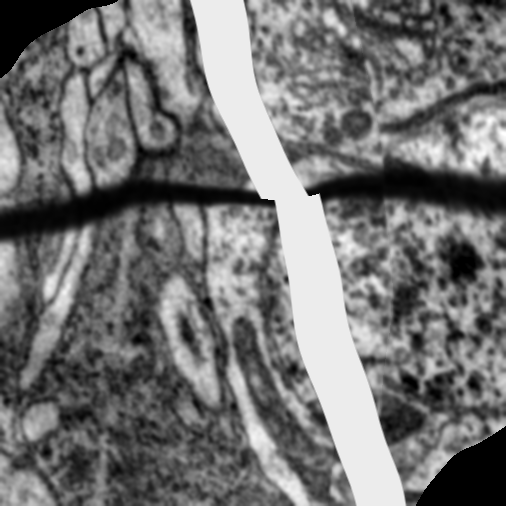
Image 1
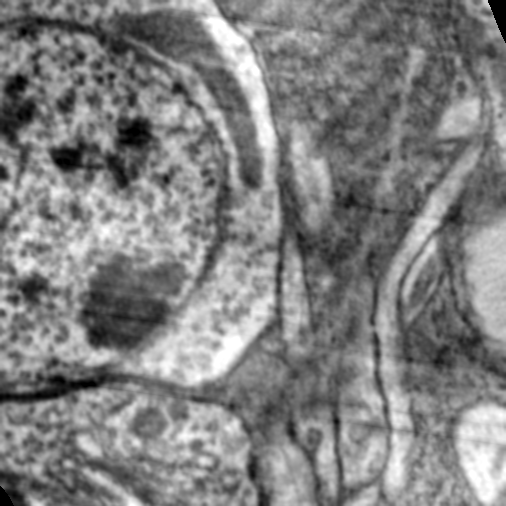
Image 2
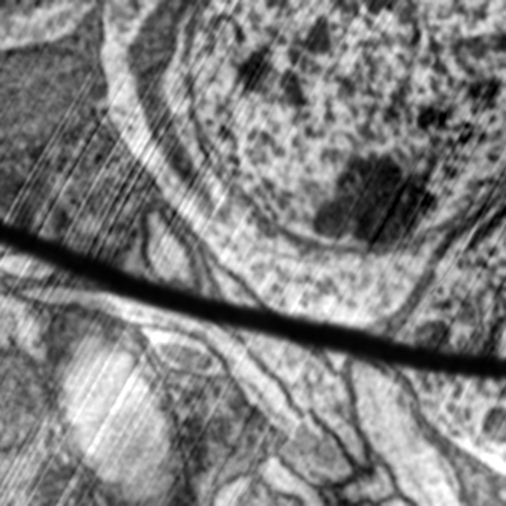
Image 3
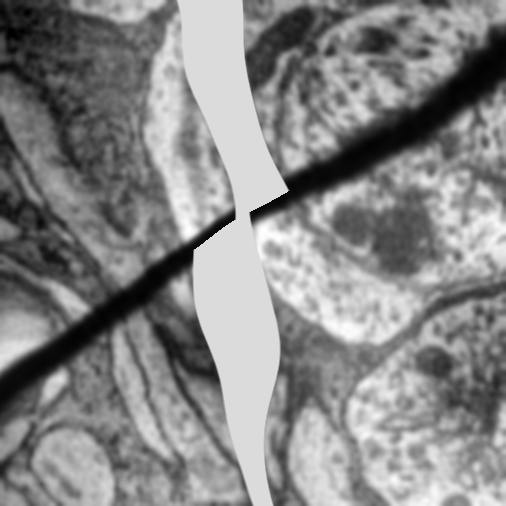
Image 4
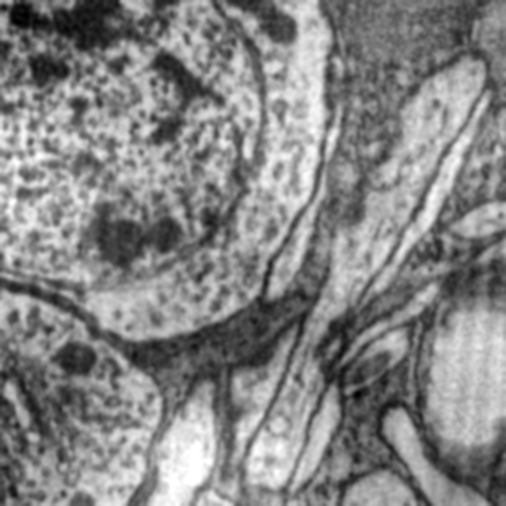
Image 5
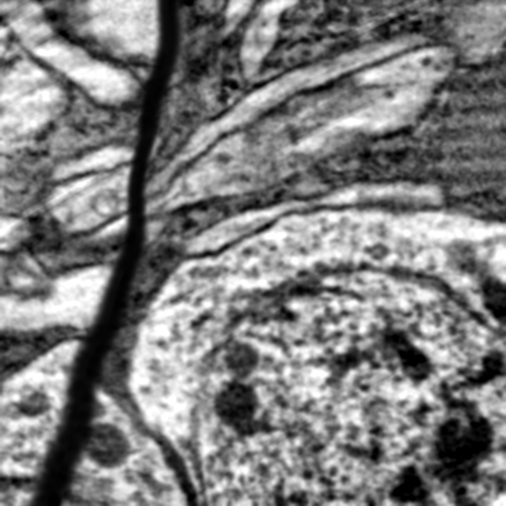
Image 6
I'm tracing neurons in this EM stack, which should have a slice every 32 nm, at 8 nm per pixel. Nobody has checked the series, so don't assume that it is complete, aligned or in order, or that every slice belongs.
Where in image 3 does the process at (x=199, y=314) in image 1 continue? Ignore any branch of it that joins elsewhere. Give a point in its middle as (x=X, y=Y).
(x=163, y=250)

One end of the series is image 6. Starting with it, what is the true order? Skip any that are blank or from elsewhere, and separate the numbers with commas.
6, 5, 4, 3, 2, 1

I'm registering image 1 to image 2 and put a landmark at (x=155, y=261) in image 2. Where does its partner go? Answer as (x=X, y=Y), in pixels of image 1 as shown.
(x=366, y=216)

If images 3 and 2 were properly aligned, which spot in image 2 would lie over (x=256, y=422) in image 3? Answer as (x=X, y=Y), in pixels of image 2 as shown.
(x=418, y=384)

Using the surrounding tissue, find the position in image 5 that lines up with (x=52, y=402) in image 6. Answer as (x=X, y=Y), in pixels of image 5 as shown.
(x=82, y=491)

